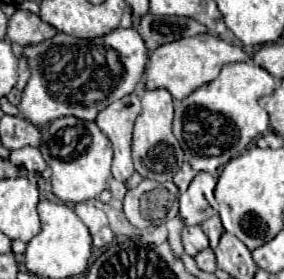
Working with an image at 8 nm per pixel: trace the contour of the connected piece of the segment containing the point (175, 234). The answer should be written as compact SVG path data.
M173 218L171 222L167 222L167 230L169 230L169 246L173 250L173 254L177 258L183 256L183 244L181 244L181 228L183 228L183 222L181 218Z

